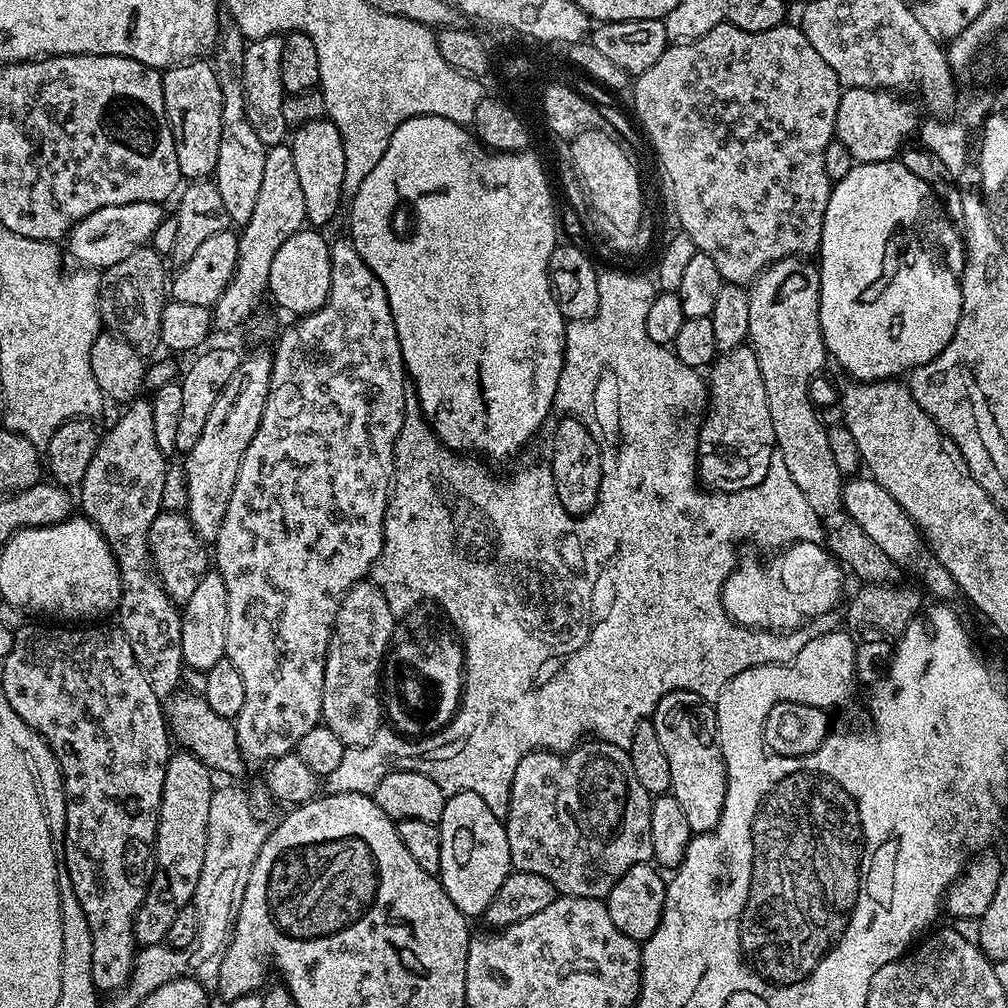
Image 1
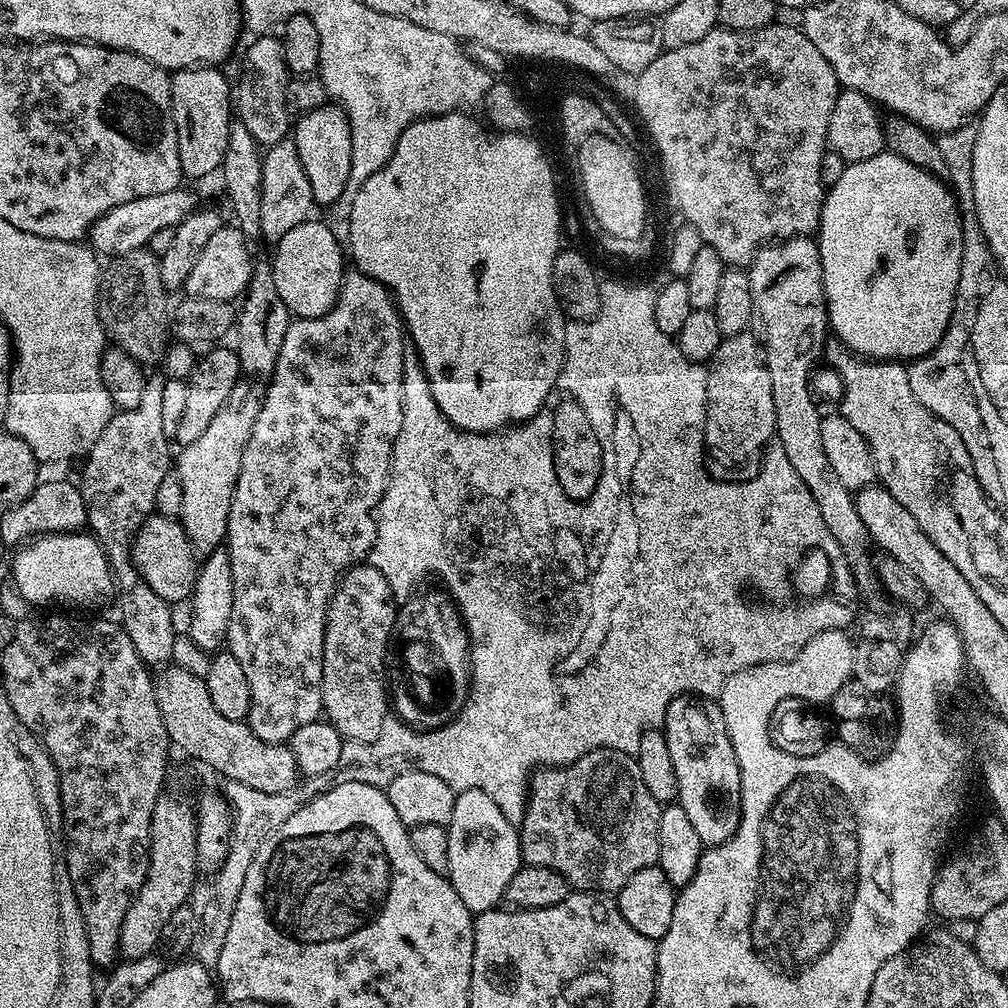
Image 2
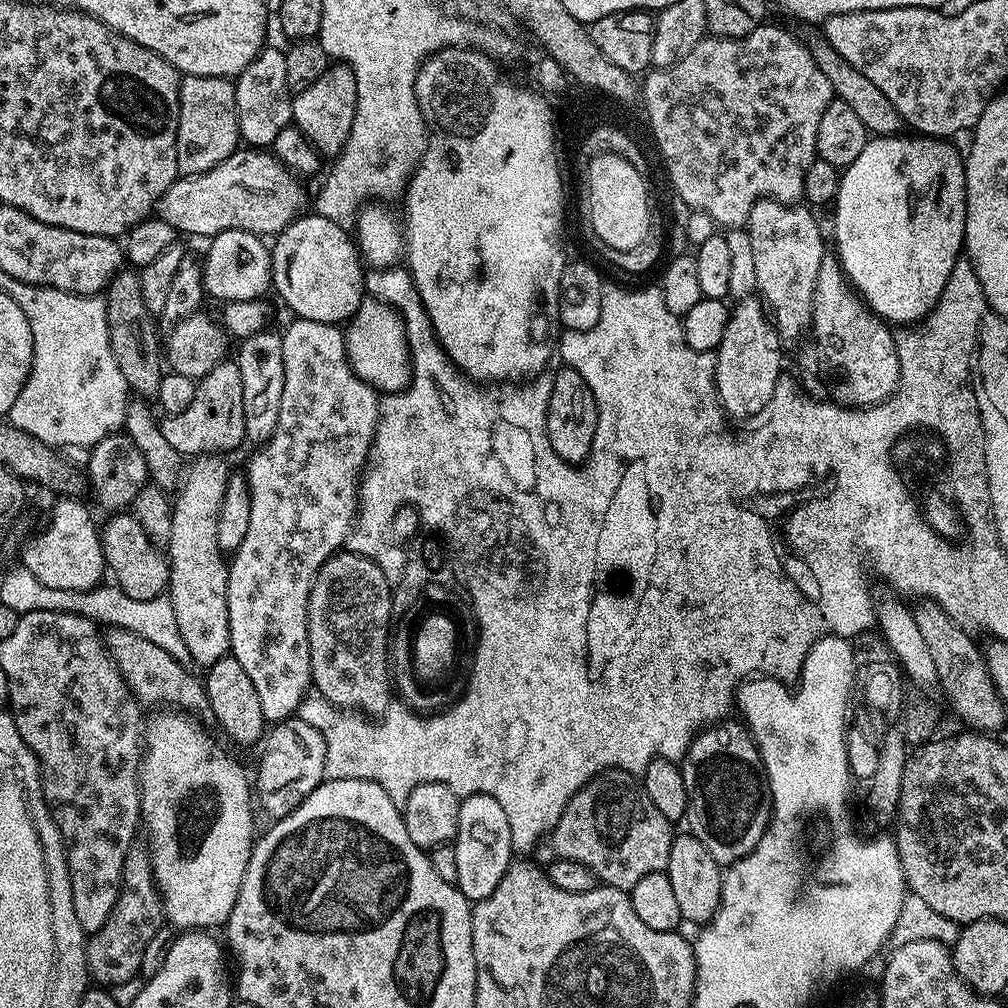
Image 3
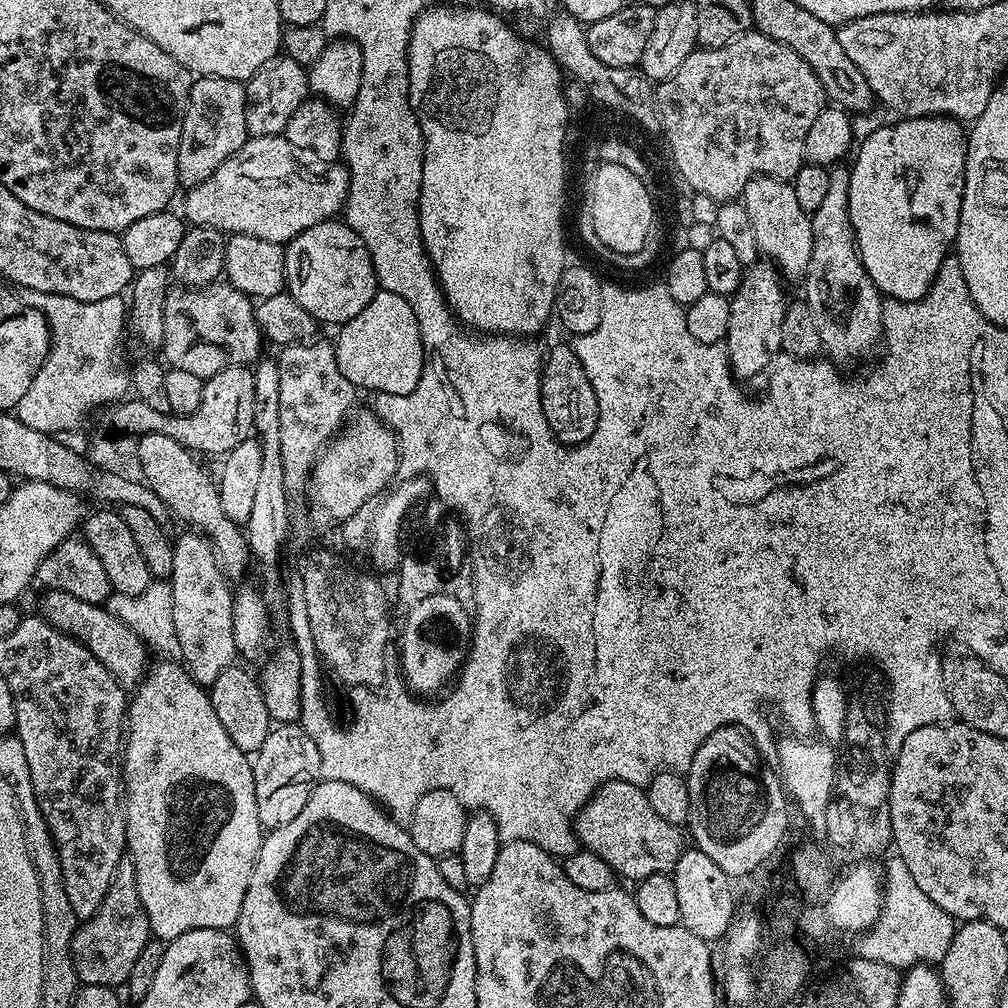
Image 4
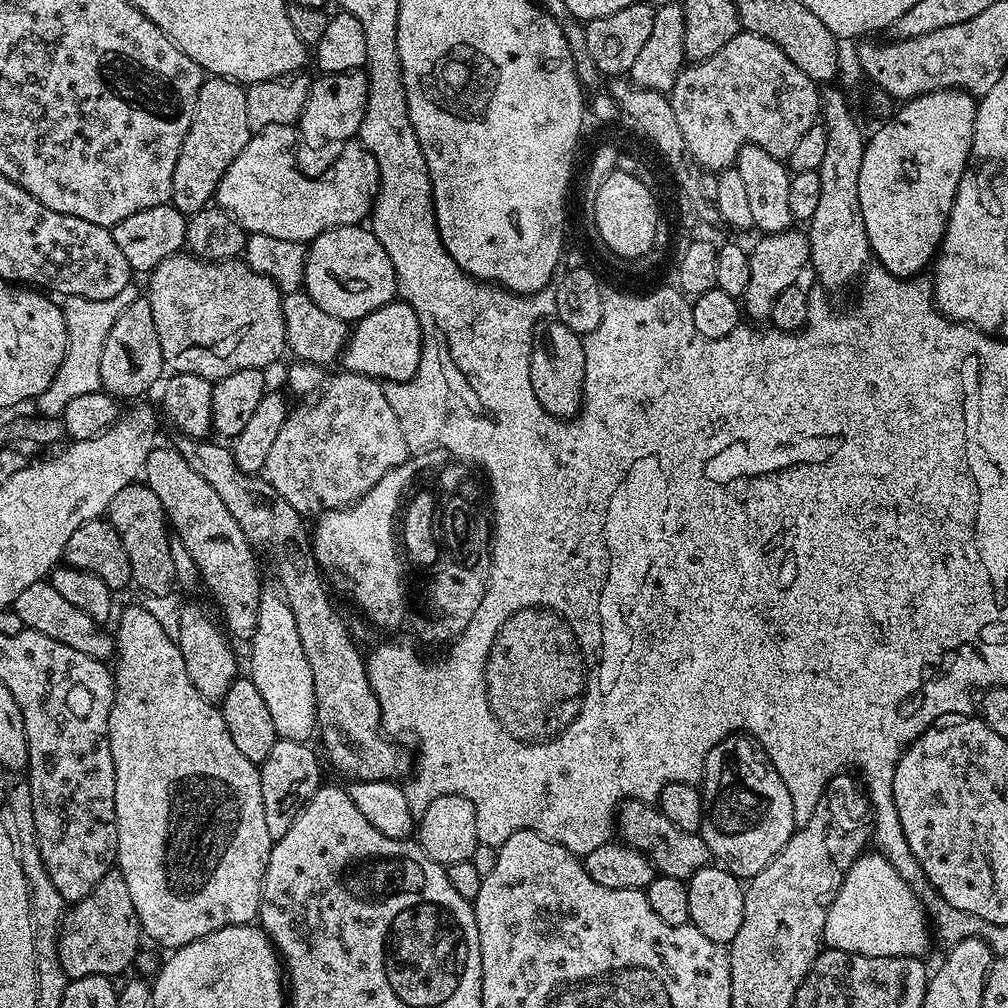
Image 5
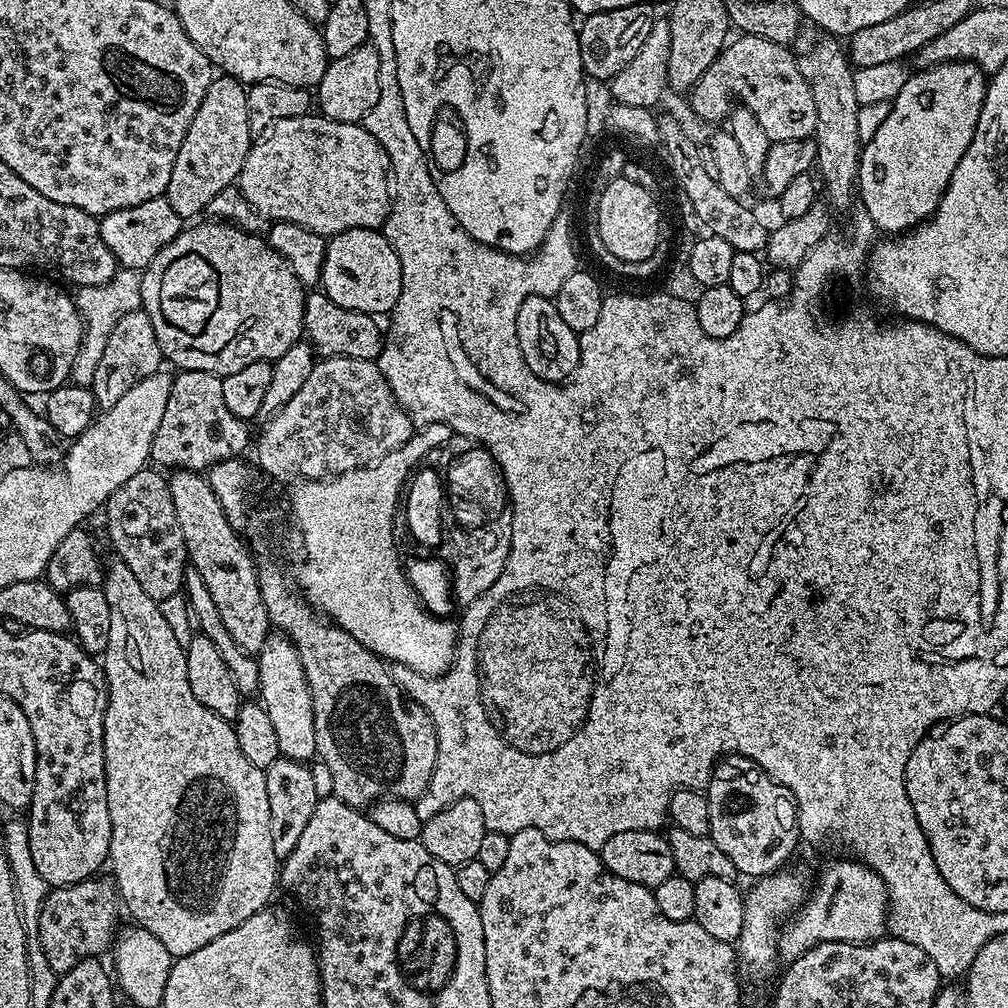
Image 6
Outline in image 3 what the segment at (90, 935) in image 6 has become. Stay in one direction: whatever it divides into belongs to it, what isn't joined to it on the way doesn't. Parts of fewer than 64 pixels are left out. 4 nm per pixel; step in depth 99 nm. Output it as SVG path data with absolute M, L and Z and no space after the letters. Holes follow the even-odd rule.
M130 858L125 864L124 883L120 897L102 930L93 933L88 942L88 970L97 985L124 984L132 975L137 975L142 966L142 954L150 938L165 927L164 901L156 883L156 877L149 859Z

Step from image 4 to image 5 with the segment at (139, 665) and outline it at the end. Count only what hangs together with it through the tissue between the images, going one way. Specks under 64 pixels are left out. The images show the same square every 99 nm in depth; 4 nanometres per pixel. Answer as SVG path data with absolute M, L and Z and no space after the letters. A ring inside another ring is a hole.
M47 579L34 582L34 586L26 586L26 590L14 598L10 611L22 618L25 628L46 634L46 638L54 638L54 642L62 642L62 646L70 646L95 660L108 662L113 659L116 650L113 633L105 625L94 622L90 614L78 610L74 602L62 598Z

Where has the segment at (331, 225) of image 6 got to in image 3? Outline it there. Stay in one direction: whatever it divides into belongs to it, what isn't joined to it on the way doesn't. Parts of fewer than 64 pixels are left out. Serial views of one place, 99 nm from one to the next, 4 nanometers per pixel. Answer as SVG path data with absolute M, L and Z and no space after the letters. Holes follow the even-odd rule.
M237 150L233 156L226 158L214 170L197 176L180 176L172 183L170 190L162 194L155 206L159 219L176 228L177 233L188 236L205 236L211 238L225 232L241 228L261 238L275 237L284 227L291 224L298 215L296 199L300 192L294 184L295 177L268 150Z

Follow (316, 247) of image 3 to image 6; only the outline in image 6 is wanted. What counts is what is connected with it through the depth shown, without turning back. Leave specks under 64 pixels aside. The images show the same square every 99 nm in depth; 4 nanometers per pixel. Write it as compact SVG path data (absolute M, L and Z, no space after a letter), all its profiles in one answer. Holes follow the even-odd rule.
M374 228L346 230L331 237L327 241L327 246L326 258L320 275L322 291L346 310L373 314L391 313L392 308L398 302L398 294L402 294L402 262L398 262L398 254L394 254L394 246L390 246L388 237L383 231Z

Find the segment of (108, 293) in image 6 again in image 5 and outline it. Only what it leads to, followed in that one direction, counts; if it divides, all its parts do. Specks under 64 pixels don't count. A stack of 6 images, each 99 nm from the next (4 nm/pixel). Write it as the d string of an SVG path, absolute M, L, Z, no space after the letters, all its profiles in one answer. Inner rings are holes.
M135 283L128 284L114 298L102 298L91 300L81 296L63 297L62 307L66 318L66 330L68 331L68 345L66 354L62 358L62 366L58 366L58 374L54 374L54 382L38 398L39 415L63 417L66 410L66 402L78 398L78 394L90 394L101 391L98 366L102 366L102 346L106 346L106 334L110 334L110 326L118 322L118 314L130 306L138 295Z

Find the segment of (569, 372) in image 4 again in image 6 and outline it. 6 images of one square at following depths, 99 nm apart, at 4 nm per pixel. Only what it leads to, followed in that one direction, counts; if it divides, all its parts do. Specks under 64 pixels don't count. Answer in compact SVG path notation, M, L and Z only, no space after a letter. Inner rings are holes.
M527 296L518 310L516 329L522 358L526 358L526 366L530 366L535 376L558 384L576 371L580 361L580 337L577 332L570 330L570 326L566 326L566 322L558 314L555 299Z

